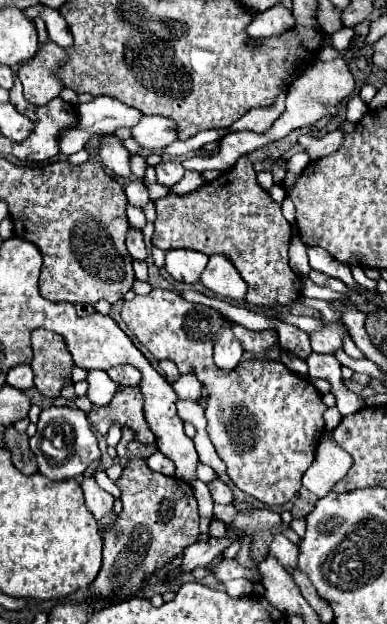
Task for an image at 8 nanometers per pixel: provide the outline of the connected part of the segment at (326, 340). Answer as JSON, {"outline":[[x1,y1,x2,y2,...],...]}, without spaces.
{"outline":[[314,300,312,308,320,310,320,320,322,320,322,328,318,332,310,334,310,344,312,344,312,352,318,354,336,354,338,350,342,350,342,342,344,336,348,336,348,328,344,326,340,312,322,300]]}

